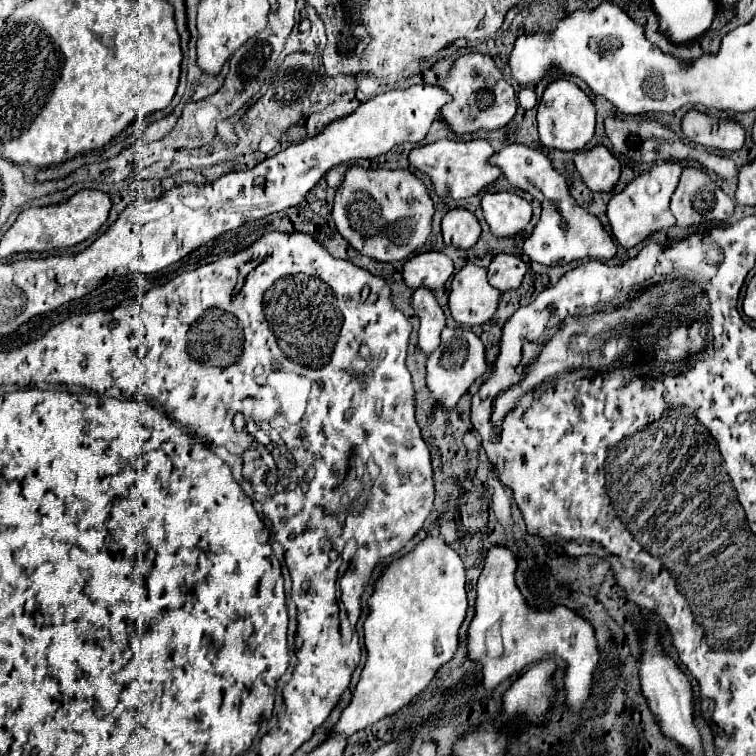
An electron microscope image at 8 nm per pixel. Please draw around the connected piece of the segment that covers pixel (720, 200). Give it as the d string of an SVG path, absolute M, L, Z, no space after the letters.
M686 167L680 183L672 195L672 203L670 209L676 217L676 225L678 227L690 227L690 225L712 225L712 223L722 223L726 221L732 213L734 213L736 201L732 197L728 197L720 185L700 167Z

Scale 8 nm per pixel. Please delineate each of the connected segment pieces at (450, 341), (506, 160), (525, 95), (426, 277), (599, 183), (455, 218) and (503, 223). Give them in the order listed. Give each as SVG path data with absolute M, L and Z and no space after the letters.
M446 327L442 331L442 345L428 357L426 381L432 395L446 407L454 409L460 397L468 391L468 387L482 377L486 371L486 353L484 343L478 335L474 335L468 327Z
M512 143L502 147L500 153L496 153L490 161L502 169L512 187L528 191L544 207L544 216L541 216L530 237L524 241L522 251L528 259L540 261L544 265L564 265L576 259L612 259L616 255L616 243L612 241L610 233L596 215L588 213L574 201L566 177L552 167L550 159L542 151Z
M524 87L520 93L518 93L518 101L524 109L532 109L536 105L536 93L534 93L534 87Z
M426 251L410 257L404 263L404 281L410 289L442 289L454 273L454 263L440 251Z
M604 145L578 151L574 165L592 191L610 191L620 177L620 159Z
M450 209L442 219L442 235L446 245L470 249L480 237L480 223L468 209Z
M512 191L486 193L482 197L484 219L496 237L512 237L520 233L532 219L532 205Z

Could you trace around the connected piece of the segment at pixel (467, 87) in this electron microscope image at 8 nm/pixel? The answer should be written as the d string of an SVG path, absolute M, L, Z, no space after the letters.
M482 53L460 55L452 63L442 87L452 95L452 101L440 109L440 115L456 135L468 135L478 129L500 129L508 125L516 115L518 107L516 91L504 79L500 67L494 63L490 55Z

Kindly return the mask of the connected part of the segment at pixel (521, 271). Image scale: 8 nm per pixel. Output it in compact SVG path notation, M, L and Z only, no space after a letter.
M500 253L492 259L488 267L488 281L492 287L500 291L510 291L520 287L526 271L528 271L528 265L520 257L510 253Z

